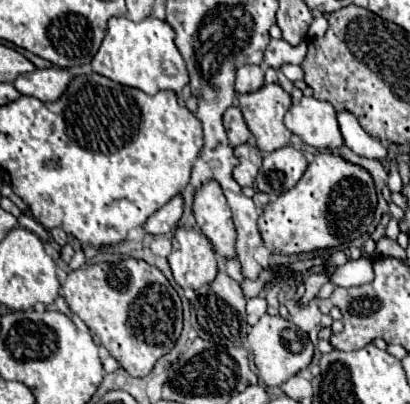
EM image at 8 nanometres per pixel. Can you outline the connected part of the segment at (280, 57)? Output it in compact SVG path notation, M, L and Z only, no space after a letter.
M272 39L268 49L264 51L264 63L272 69L280 69L286 63L302 63L306 57L306 41L302 41L298 47L282 41L282 39Z

